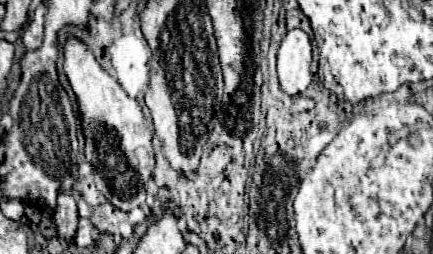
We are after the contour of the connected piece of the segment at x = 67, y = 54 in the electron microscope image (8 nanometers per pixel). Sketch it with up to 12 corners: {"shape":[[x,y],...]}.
{"shape":[[74,37],[78,97],[98,191],[142,207],[156,163],[142,107]]}

